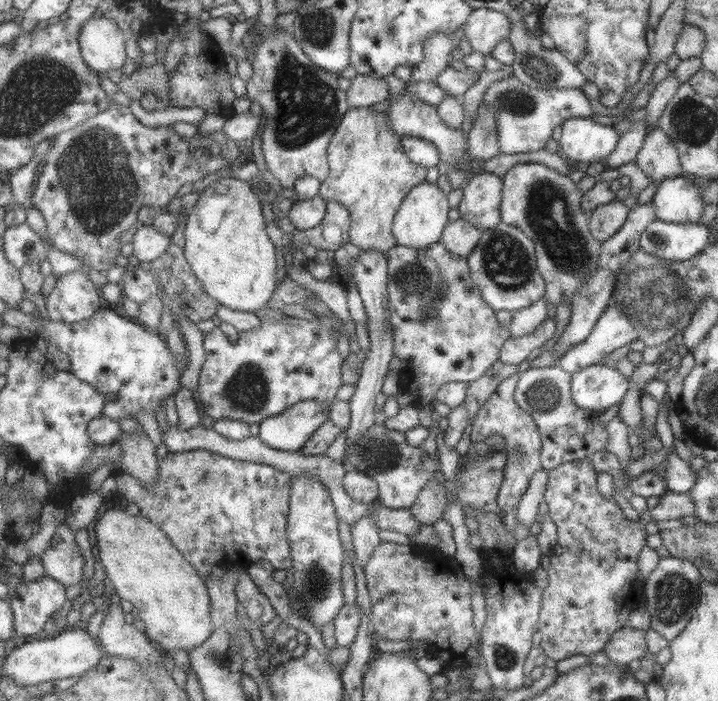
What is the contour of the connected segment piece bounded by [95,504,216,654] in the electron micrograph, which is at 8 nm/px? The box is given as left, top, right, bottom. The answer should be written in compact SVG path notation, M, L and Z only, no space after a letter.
M107 504L96 522L95 532L99 556L107 574L106 582L110 589L121 599L128 600L138 611L146 626L149 639L162 646L169 654L185 650L189 653L201 647L211 639L216 630L215 622L211 618L211 595L204 578L199 571L187 560L170 536L154 521L142 514L133 516L125 509Z

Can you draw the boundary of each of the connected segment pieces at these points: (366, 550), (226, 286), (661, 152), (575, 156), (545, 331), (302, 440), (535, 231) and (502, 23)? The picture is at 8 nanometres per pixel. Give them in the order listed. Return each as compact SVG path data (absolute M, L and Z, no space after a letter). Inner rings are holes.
M371 515L364 516L351 526L355 554L361 568L365 568L372 552L382 543L380 526Z
M233 173L229 178L218 179L203 190L197 206L186 215L186 259L191 264L193 273L205 285L206 291L227 308L254 313L265 308L277 290L279 254L277 246L269 238L261 200L251 188L251 184L235 178Z
M657 127L649 129L633 162L654 183L683 175L677 147Z
M569 117L561 124L559 154L565 161L585 167L609 156L618 139L611 126L595 124L590 117Z
M547 317L531 334L519 338L508 338L498 352L498 361L503 364L518 365L525 358L533 355L537 348L551 338L553 330L555 330L555 320Z
M317 399L304 400L294 404L287 412L267 418L259 425L259 437L267 446L282 451L297 452L304 448L310 438L331 418L331 405L324 405Z
M515 164L503 176L502 183L501 222L518 228L534 242L536 270L544 283L544 300L553 308L557 308L561 300L571 306L572 296L582 288L585 279L598 272L600 253L600 242L593 238L588 227L589 214L581 212L582 193L567 176L561 176L543 164Z
M479 7L470 12L464 37L473 51L489 55L493 47L507 38L510 20L498 10Z

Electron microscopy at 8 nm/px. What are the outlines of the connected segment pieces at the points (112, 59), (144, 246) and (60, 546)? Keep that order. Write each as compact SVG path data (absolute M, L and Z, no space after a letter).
M110 18L86 22L80 38L86 63L103 75L109 70L122 69L127 64L128 37L128 32Z
M142 225L133 237L135 257L152 264L171 246L171 236L162 233L155 225Z
M68 522L59 525L53 542L54 546L41 557L45 574L55 577L67 586L82 584L85 560L79 553L79 547L75 543L75 532L70 529Z

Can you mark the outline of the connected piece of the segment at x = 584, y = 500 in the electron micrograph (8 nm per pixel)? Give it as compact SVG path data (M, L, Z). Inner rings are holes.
M589 460L564 462L549 471L544 490L547 515L556 526L556 543L546 551L549 558L547 586L542 590L538 631L544 656L554 661L575 654L589 656L601 652L611 634L629 625L629 613L641 605L644 577L639 574L637 559L646 544L644 523L628 520L613 499L603 498L596 489L597 471Z

